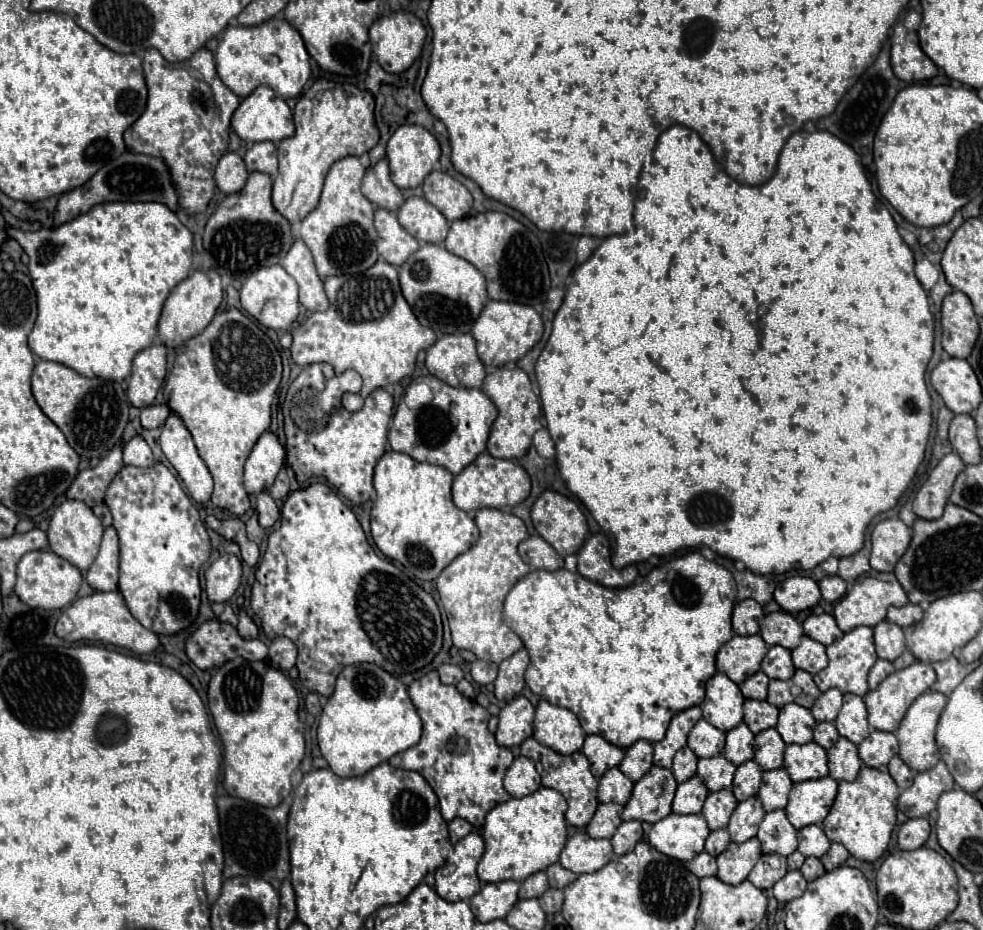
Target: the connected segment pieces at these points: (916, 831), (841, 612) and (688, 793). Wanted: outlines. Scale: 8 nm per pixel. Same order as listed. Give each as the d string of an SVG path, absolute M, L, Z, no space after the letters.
M909 819L901 825L897 835L897 845L903 851L919 849L927 843L929 837L929 821L927 819Z
M881 573L877 577L871 577L871 575L863 575L859 577L853 587L845 593L845 597L841 597L837 603L835 603L835 619L837 619L837 625L841 631L851 631L853 627L859 627L859 625L869 625L869 627L875 627L879 621L885 619L885 613L887 613L887 607L895 605L895 607L901 607L901 605L907 605L909 599L907 599L907 593L905 589L899 585L899 581L895 579L893 573Z
M691 777L689 781L685 781L677 787L677 793L673 799L673 813L679 813L679 815L701 813L707 795L709 795L709 791L707 791L705 783L699 777Z

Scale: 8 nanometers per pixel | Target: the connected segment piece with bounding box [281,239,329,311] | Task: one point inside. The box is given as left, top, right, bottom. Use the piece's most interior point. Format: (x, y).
(298, 262)

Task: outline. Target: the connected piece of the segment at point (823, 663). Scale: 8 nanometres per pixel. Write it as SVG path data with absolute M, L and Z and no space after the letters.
M807 635L801 639L801 645L791 651L793 653L793 665L795 669L809 671L815 675L817 671L827 667L827 655L825 655L825 645L817 643L815 639L809 639Z

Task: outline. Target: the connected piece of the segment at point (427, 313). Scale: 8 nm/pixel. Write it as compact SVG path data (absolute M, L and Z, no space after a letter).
M425 243L399 267L399 283L405 301L413 309L423 327L433 329L437 335L469 333L477 315L489 301L485 277L469 261L449 253L443 245Z

